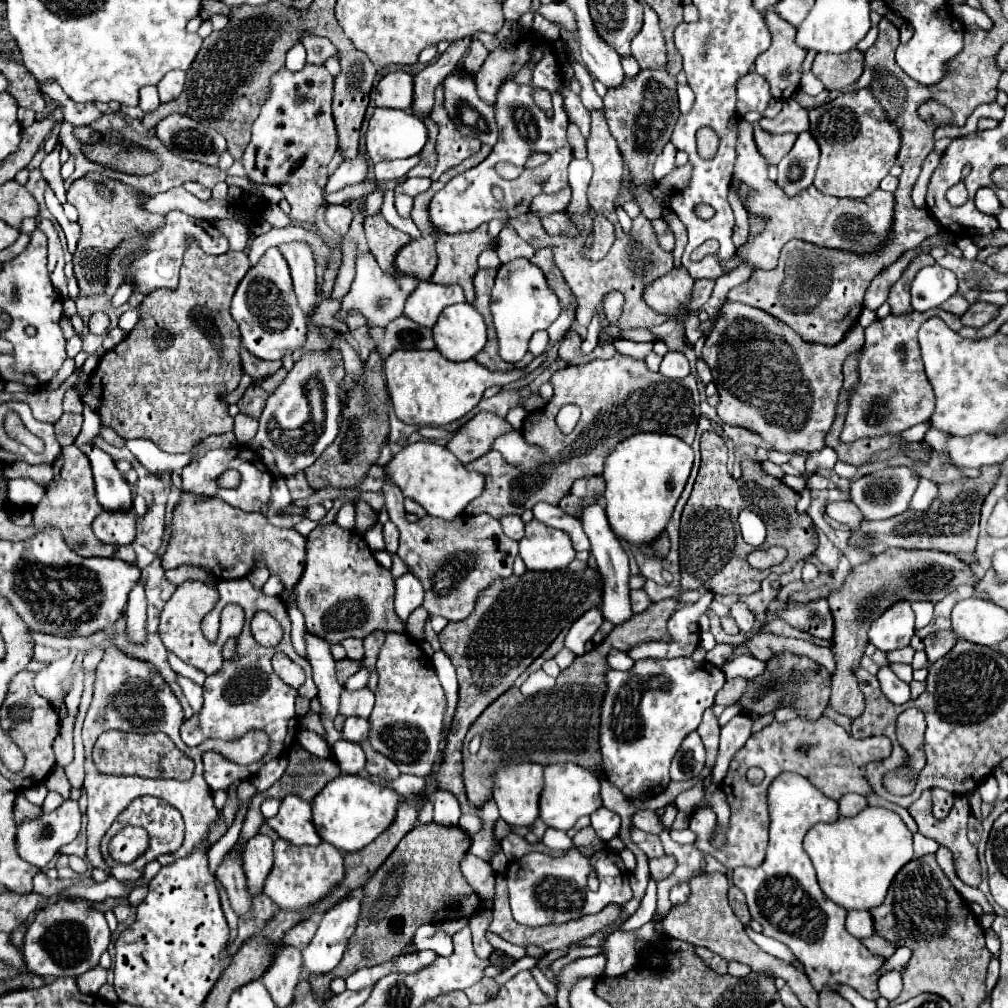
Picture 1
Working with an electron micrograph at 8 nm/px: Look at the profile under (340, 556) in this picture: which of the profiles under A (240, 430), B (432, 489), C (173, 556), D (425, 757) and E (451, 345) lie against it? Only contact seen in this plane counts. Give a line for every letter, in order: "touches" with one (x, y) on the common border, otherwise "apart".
A: apart
B: apart
C: touches (305, 563)
D: touches (396, 631)
E: apart

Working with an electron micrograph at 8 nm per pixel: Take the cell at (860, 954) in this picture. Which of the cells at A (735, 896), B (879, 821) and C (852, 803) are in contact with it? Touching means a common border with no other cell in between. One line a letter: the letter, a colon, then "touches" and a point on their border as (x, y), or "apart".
A: touches (745, 900)
B: touches (814, 867)
C: touches (838, 808)

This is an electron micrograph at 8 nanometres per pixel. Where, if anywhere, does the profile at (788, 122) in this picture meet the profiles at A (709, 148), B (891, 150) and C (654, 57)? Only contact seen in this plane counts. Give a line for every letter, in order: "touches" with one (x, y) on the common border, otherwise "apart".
A: apart
B: touches (808, 120)
C: apart

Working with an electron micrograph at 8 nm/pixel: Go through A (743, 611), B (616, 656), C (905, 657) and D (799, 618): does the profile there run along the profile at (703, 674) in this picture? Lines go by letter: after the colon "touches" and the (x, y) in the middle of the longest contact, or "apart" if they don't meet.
A: apart
B: touches (625, 670)
C: apart
D: apart

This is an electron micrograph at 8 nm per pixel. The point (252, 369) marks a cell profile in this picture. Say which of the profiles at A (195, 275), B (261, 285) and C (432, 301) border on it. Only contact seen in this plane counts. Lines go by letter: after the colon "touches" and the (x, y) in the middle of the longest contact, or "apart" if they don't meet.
A: touches (241, 359)
B: touches (258, 357)
C: apart

